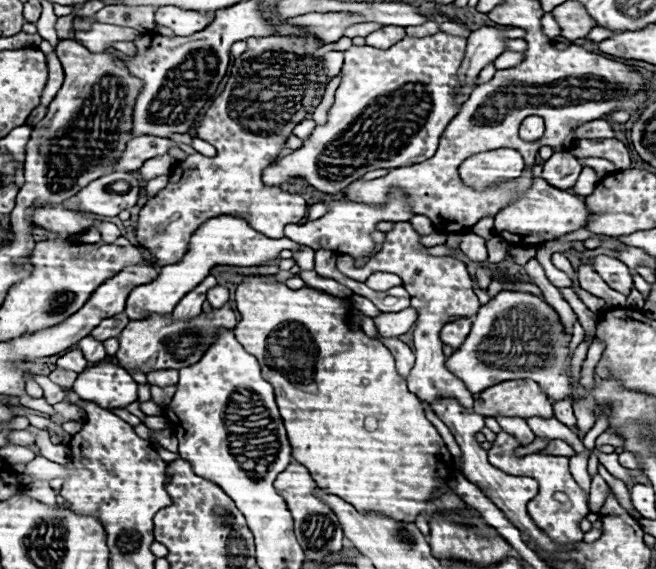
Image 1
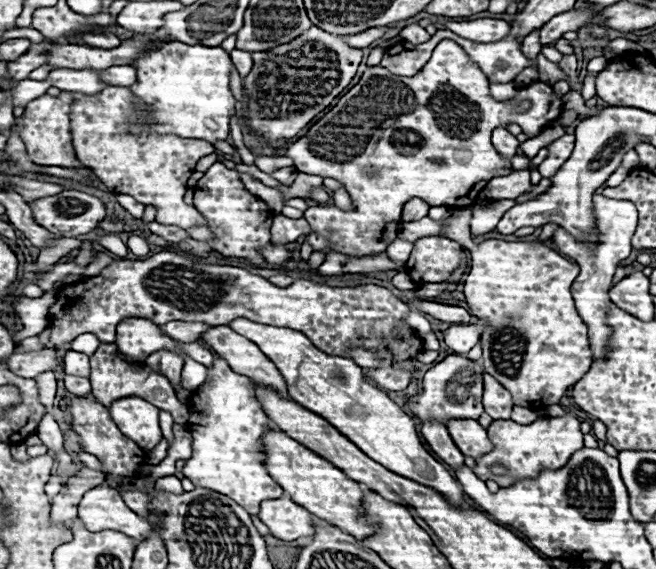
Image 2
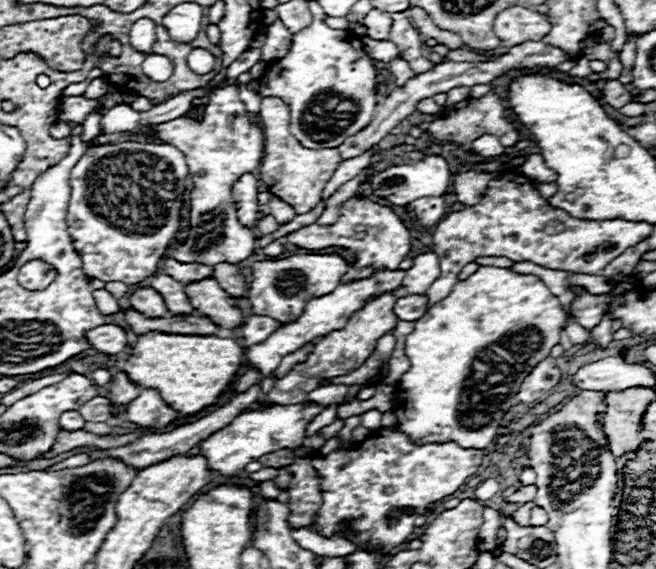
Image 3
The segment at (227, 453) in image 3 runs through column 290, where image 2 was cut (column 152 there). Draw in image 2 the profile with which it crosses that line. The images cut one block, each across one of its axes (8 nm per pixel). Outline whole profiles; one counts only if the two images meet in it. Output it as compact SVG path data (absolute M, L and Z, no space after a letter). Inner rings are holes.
M126 396L116 400L110 408L110 416L130 440L134 440L142 450L150 452L162 438L158 426L158 408L138 396Z

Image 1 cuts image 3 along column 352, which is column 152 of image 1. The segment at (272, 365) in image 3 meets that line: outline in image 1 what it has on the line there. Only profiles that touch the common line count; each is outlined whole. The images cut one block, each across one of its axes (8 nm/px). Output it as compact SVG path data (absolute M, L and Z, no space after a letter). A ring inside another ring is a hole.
M218 216L210 218L204 222L190 238L188 252L184 254L182 262L162 266L160 274L154 278L150 284L136 286L128 300L126 300L126 314L130 320L140 320L150 314L170 314L174 306L188 294L198 282L202 282L208 274L210 268L218 264L230 264L230 266L270 266L276 264L278 254L282 250L291 250L297 265L302 270L312 270L314 268L314 250L307 246L302 246L284 237L281 239L266 238L264 234L258 234L254 228L246 224L242 218L234 216Z

